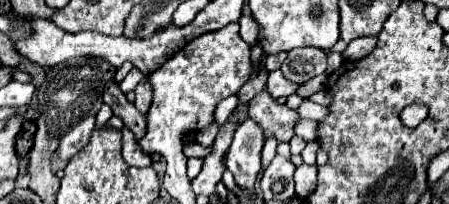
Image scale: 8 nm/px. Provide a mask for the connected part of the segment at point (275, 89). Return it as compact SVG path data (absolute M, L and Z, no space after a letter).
M279 69L269 73L269 79L267 79L267 89L269 89L269 93L271 93L275 99L293 95L293 93L297 91L297 87L299 87L299 85L295 85L295 83L287 81Z

